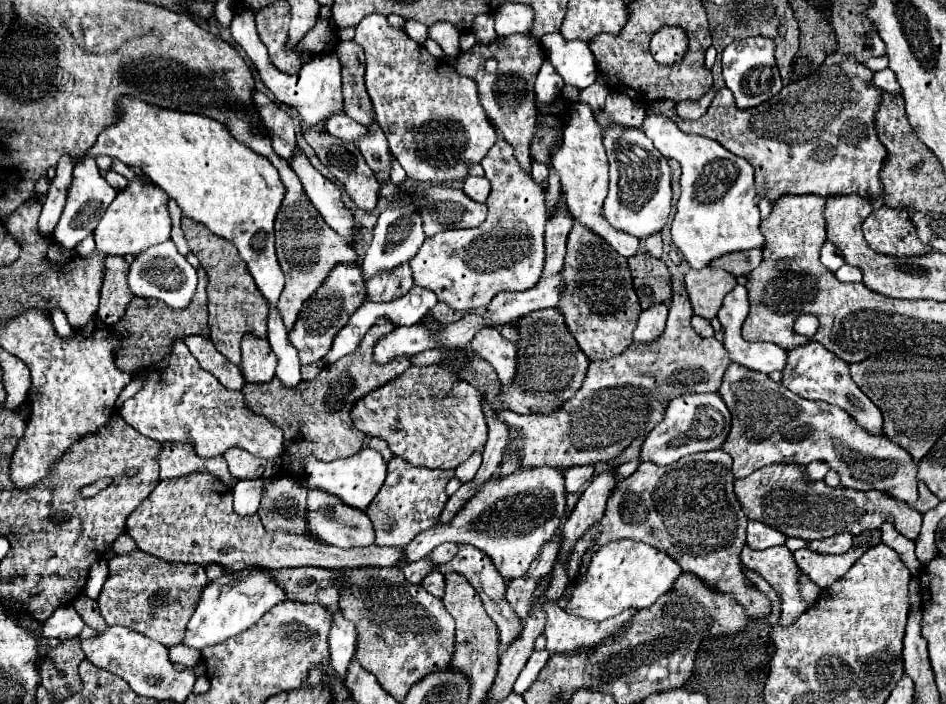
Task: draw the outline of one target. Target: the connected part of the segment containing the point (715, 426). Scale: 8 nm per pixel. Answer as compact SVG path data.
M690 394L672 398L666 406L664 418L654 430L648 434L640 448L640 460L654 462L658 466L672 464L682 456L690 456L696 452L718 450L726 442L726 432L730 432L730 412L718 394Z

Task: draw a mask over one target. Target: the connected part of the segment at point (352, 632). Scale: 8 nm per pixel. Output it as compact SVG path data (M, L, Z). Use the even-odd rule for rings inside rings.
M342 612L332 614L332 628L328 636L328 646L330 646L330 664L334 666L334 672L342 678L346 678L348 666L352 658L356 656L358 648L358 632L350 620L342 616Z

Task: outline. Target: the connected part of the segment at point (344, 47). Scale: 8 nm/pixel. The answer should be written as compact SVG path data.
M338 42L336 54L342 64L344 112L356 122L370 126L374 110L364 86L364 50L356 42Z

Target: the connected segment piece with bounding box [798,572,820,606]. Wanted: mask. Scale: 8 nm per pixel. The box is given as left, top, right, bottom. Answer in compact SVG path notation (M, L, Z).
M800 572L800 576L798 576L798 590L800 590L800 594L802 594L802 600L808 604L808 606L812 606L812 602L818 598L818 594L820 594L820 588L814 584L814 582L810 582L810 578L806 578L806 574L804 572Z

